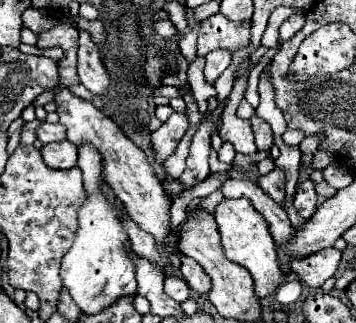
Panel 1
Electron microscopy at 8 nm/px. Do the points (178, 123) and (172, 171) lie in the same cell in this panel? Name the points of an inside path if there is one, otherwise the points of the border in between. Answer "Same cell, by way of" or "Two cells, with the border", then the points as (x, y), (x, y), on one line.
Two cells, with the border (162, 164), (177, 149), (179, 142), (181, 142), (189, 128)

